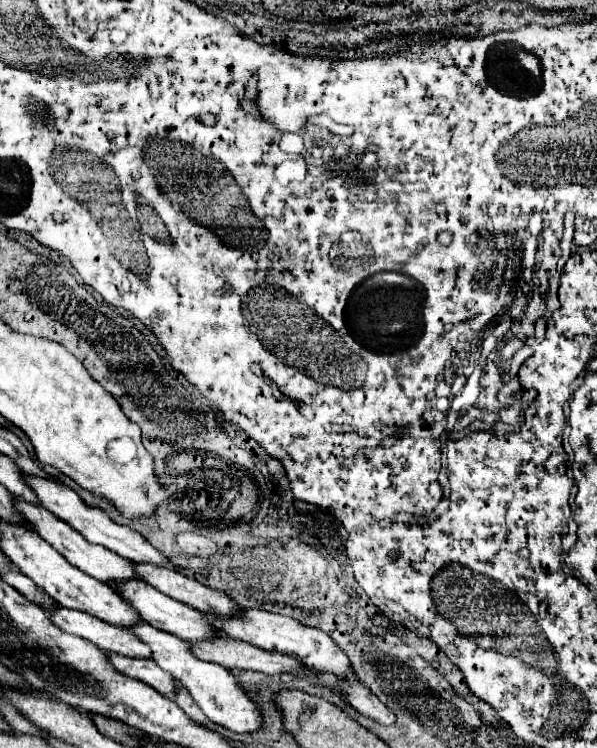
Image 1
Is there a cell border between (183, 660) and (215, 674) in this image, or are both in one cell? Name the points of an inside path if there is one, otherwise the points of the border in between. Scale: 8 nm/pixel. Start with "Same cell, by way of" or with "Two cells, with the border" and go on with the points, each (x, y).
Same cell, by way of (199, 671)

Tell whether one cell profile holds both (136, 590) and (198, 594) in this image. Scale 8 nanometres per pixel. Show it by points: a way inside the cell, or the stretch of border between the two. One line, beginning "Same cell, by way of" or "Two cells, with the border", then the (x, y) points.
Two cells, with the border (139, 579), (148, 583), (148, 585), (152, 585), (154, 589), (165, 593), (168, 597), (180, 601), (180, 603), (190, 605), (190, 607), (207, 615)

